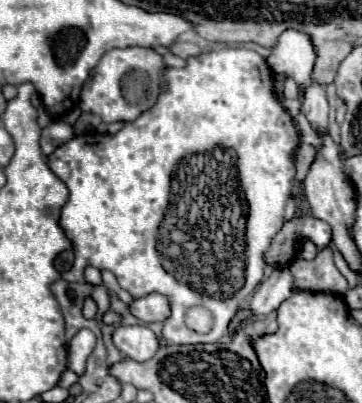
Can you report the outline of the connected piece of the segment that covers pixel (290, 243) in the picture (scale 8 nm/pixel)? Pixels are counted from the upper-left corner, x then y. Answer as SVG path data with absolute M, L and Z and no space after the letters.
M311 215L305 217L293 217L291 221L287 221L283 225L283 229L275 235L271 247L265 253L265 261L267 265L273 267L273 263L277 263L277 267L289 265L293 261L293 257L297 255L297 247L303 241L313 241L319 249L327 247L331 243L331 227L321 221L315 219Z

